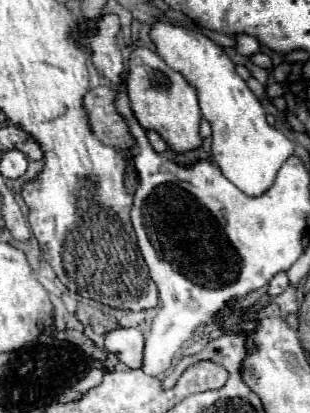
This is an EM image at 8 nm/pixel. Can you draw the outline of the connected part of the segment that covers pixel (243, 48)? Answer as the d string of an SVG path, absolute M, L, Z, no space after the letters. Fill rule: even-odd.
M233 34L233 38L237 40L237 52L243 56L253 56L259 52L259 40L249 36L249 34Z

